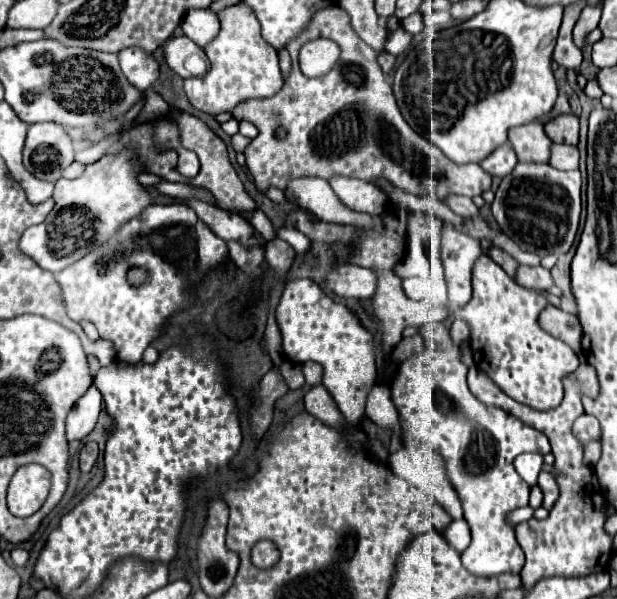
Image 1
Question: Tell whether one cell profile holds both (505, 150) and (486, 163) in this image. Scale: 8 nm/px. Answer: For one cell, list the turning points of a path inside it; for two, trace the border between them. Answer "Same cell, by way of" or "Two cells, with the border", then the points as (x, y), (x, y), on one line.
Same cell, by way of (496, 160)

